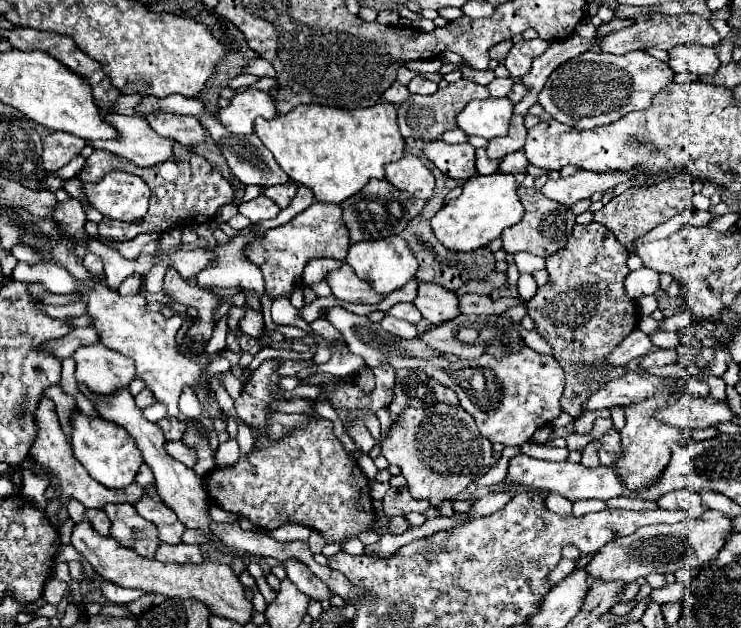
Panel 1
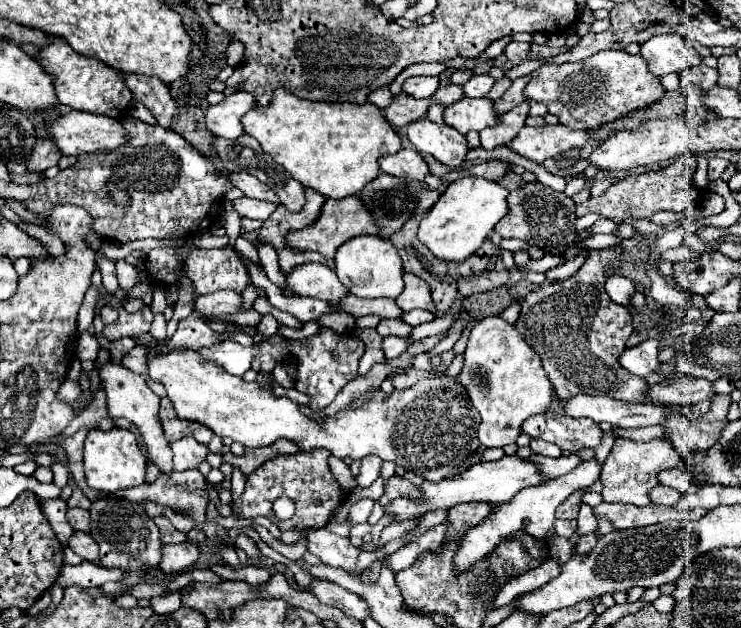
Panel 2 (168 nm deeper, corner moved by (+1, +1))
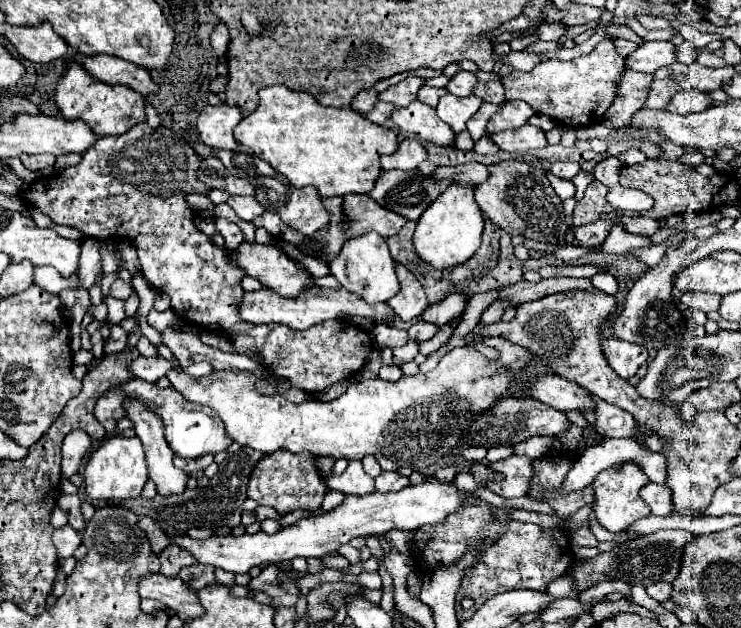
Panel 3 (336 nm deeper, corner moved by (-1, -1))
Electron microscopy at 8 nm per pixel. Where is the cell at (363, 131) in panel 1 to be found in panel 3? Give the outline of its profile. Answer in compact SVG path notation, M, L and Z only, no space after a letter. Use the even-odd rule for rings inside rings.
M267 86L265 90L259 90L259 106L253 114L245 116L237 128L235 128L235 140L243 146L249 146L261 160L269 162L271 168L279 174L283 174L295 188L303 188L303 186L315 186L319 190L321 196L345 196L345 194L367 194L371 192L371 188L375 186L377 178L379 178L379 172L381 172L381 164L379 164L379 158L383 154L391 154L397 150L397 136L393 130L389 128L383 128L379 124L373 124L369 122L365 116L361 116L359 112L351 110L351 108L325 108L325 106L319 106L315 102L315 98L311 94L293 94L293 90L289 90L287 86Z

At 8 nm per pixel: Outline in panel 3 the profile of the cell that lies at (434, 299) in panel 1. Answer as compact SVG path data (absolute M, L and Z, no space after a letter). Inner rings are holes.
M397 264L397 278L399 278L399 292L387 302L395 314L407 322L407 320L413 320L415 316L419 316L429 304L427 304L427 298L425 298L425 292L421 288L421 284L417 282L417 278L401 264Z

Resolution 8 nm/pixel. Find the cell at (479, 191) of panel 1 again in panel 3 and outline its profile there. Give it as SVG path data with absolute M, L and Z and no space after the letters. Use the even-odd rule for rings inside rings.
M451 184L421 214L415 234L413 234L413 246L415 246L417 256L429 266L437 270L455 268L457 264L467 262L477 252L481 244L481 232L483 232L483 214L473 198L473 186Z

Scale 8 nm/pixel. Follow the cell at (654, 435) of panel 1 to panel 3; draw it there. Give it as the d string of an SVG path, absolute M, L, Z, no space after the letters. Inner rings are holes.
M623 464L621 468L609 468L603 470L595 482L593 482L593 490L595 490L595 502L593 502L593 512L597 522L607 528L609 532L623 532L627 530L635 520L645 518L651 514L649 506L645 506L645 502L639 498L639 490L649 482L649 478L645 476L645 472L641 472L635 464Z

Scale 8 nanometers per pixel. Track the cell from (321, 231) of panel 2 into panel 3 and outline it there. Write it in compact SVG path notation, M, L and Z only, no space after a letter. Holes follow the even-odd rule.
M347 194L345 196L345 216L351 222L347 230L347 238L363 236L371 230L381 234L383 238L389 238L397 234L407 222L405 216L379 206L367 194Z

